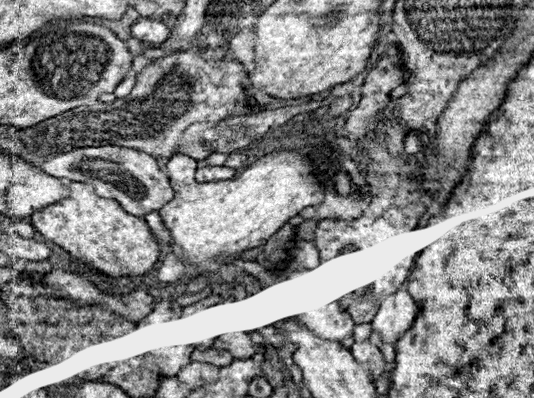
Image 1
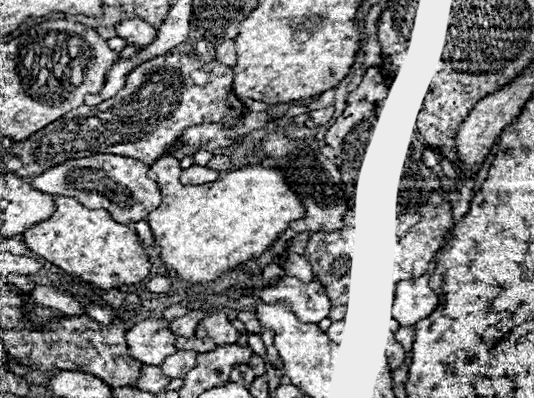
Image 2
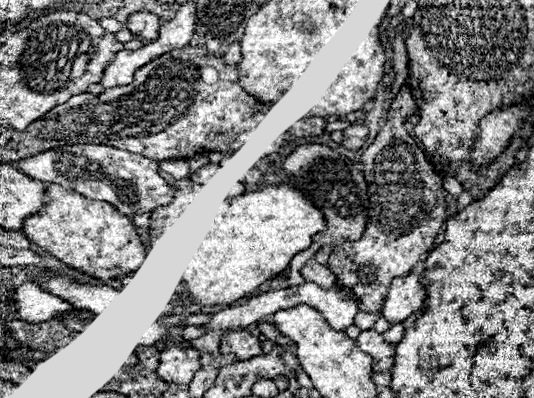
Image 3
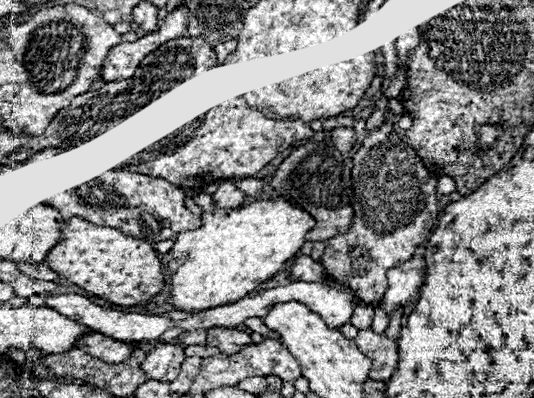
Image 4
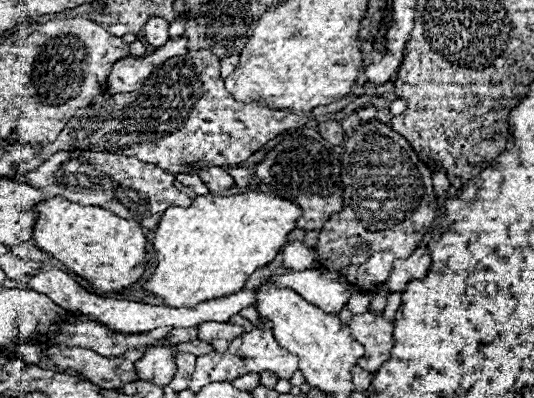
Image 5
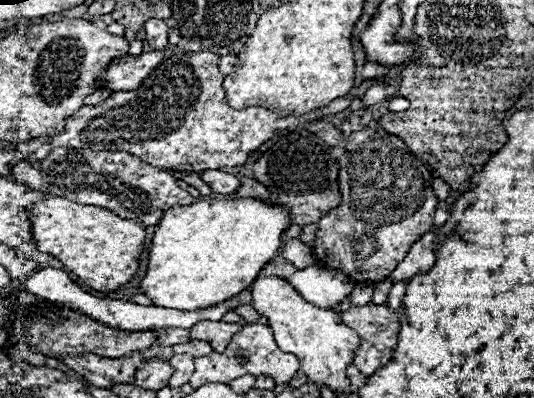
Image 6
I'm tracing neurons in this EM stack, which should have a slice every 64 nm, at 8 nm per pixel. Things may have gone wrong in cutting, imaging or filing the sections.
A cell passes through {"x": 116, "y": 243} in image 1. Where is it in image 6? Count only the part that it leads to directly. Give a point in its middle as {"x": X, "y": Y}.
{"x": 103, "y": 250}

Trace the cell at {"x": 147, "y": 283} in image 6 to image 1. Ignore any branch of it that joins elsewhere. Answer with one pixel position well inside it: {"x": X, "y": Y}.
{"x": 231, "y": 215}

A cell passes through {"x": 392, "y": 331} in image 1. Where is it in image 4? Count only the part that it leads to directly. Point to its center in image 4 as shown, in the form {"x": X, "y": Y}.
{"x": 404, "y": 283}

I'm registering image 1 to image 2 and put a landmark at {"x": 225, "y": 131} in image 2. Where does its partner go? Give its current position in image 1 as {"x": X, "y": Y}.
{"x": 244, "y": 132}

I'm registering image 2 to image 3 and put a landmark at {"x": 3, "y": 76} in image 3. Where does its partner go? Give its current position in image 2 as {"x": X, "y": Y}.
{"x": 1, "y": 85}

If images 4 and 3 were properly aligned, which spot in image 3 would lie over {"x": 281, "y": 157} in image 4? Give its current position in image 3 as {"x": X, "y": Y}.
{"x": 284, "y": 153}

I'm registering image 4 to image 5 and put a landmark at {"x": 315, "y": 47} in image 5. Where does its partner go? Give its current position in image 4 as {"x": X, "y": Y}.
{"x": 309, "y": 38}

